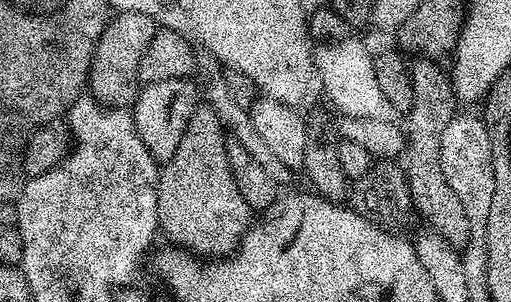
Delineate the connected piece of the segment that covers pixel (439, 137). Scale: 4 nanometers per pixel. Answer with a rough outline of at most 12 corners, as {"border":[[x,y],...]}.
{"border":[[412,60],[402,167],[415,211],[460,250],[470,218],[440,165],[452,78]]}

